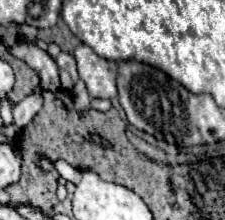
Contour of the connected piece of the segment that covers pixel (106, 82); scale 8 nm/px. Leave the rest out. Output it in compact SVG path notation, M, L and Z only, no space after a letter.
M79 44L77 46L75 60L77 60L79 78L85 82L85 88L87 88L87 92L89 92L91 98L113 98L113 96L117 96L117 86L115 86L115 80L117 80L117 64L115 62L109 62L109 60L97 56L85 44Z

